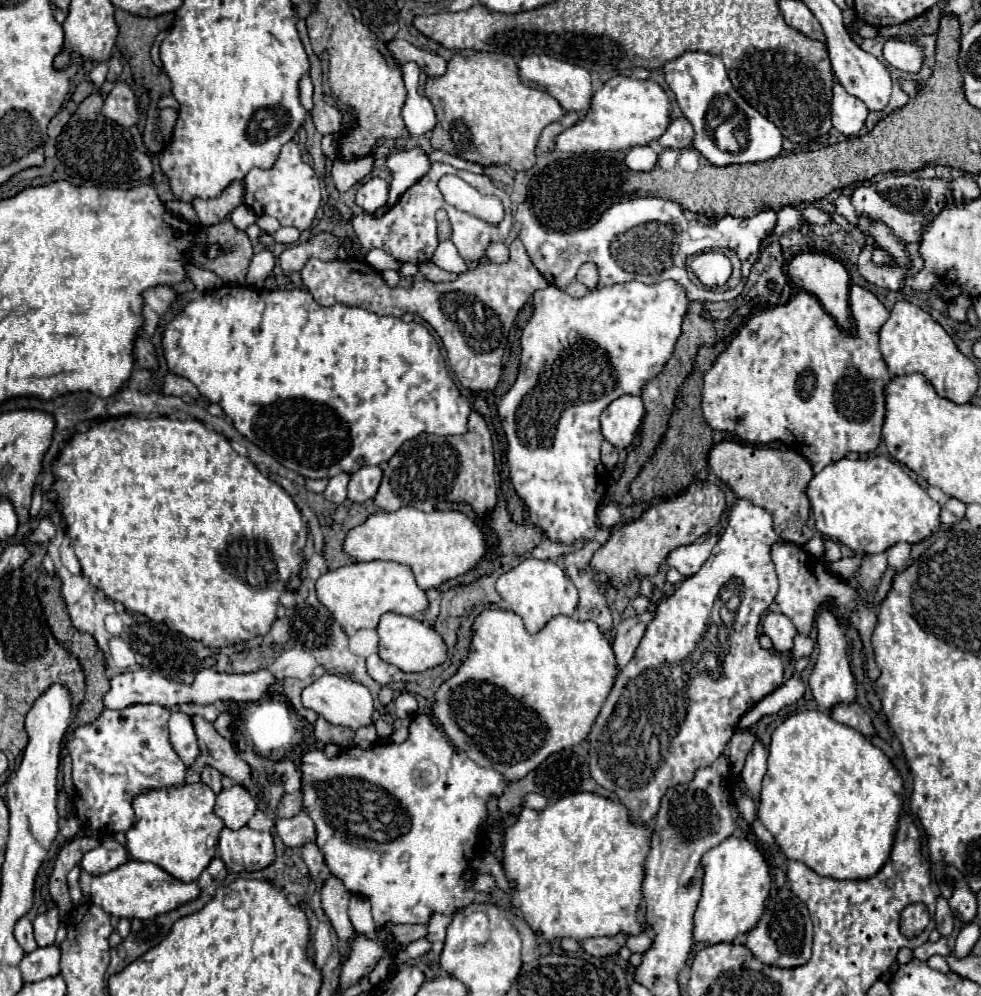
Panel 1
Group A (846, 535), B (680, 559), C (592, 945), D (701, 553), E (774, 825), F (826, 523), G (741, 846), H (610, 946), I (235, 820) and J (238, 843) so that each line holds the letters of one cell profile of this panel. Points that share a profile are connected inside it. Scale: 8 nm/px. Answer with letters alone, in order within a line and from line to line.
A F
B D
C H
E
G
I
J

